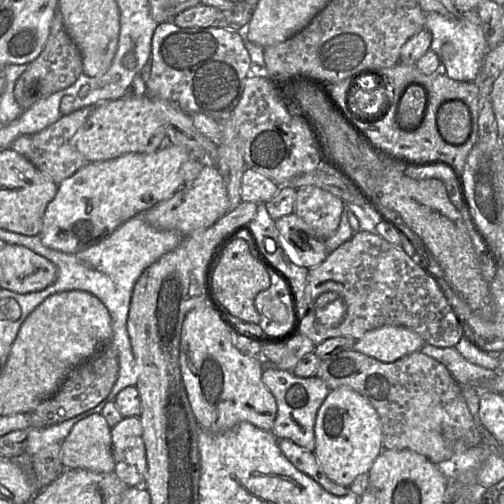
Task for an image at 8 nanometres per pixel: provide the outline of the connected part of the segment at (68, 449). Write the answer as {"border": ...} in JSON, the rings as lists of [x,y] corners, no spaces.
{"border":[[[101,413],[92,414],[73,426],[61,443],[61,461],[66,469],[114,471],[111,428]]]}

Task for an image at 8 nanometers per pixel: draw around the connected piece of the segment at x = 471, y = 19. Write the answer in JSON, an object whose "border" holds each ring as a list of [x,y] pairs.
{"border":[[[477,10],[461,12],[458,19],[450,19],[434,11],[427,12],[425,28],[431,33],[430,49],[438,54],[442,71],[451,79],[474,82],[489,49]]]}

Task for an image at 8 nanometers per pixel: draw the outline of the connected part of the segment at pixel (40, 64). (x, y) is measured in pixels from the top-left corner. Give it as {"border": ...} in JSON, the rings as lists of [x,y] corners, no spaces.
{"border":[[[57,11],[53,17],[48,40],[39,56],[27,64],[26,70],[16,81],[14,97],[25,111],[38,100],[68,88],[83,73],[82,55],[75,42],[68,35],[61,14]]]}

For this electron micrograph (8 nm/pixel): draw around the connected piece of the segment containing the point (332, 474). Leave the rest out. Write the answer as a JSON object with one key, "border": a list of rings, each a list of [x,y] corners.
{"border":[[[349,387],[331,390],[320,406],[314,426],[316,456],[325,475],[349,487],[361,474],[369,473],[383,451],[381,419],[372,404]]]}

